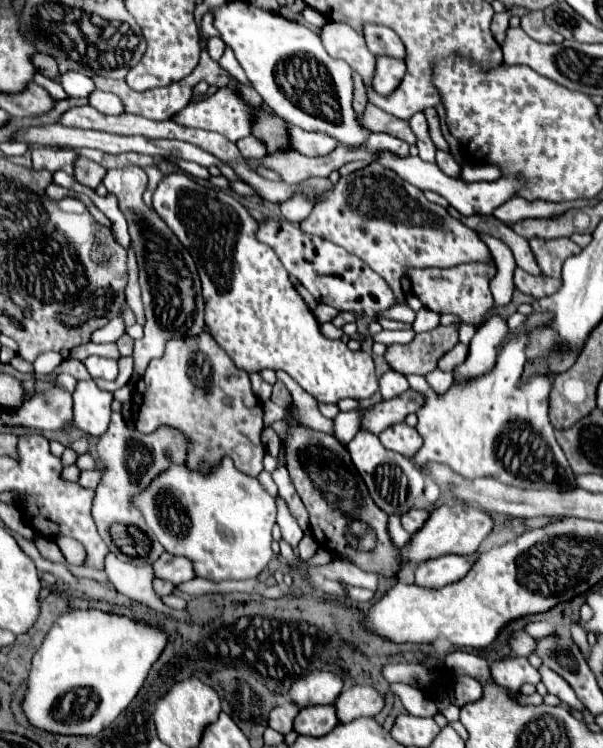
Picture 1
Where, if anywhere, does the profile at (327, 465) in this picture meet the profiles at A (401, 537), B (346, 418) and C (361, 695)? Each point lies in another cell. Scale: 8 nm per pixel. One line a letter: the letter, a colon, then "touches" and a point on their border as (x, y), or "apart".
A: touches (390, 535)
B: touches (338, 441)
C: apart

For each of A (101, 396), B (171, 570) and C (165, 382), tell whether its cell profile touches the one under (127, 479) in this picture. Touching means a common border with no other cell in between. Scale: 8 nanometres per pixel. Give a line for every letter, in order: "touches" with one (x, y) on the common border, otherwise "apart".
A: touches (108, 425)
B: touches (158, 557)
C: touches (169, 428)

